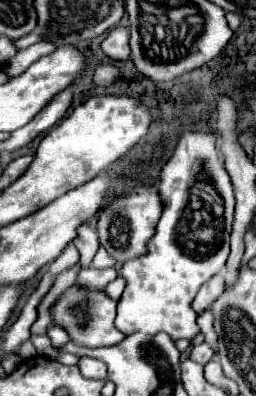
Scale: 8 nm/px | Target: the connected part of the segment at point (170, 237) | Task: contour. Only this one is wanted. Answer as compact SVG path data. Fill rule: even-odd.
M187 129L179 135L173 155L161 169L159 191L163 199L163 215L157 223L153 239L149 239L147 243L147 253L125 261L119 269L119 273L127 281L127 287L117 305L115 325L125 335L131 335L133 331L145 331L149 335L165 331L167 335L171 335L173 341L183 339L183 337L193 339L199 327L197 327L197 313L191 309L191 303L201 283L205 283L209 277L219 273L219 269L227 261L229 233L231 233L233 209L235 209L235 195L233 195L231 179L223 167L223 161L217 149L217 137L213 131Z

